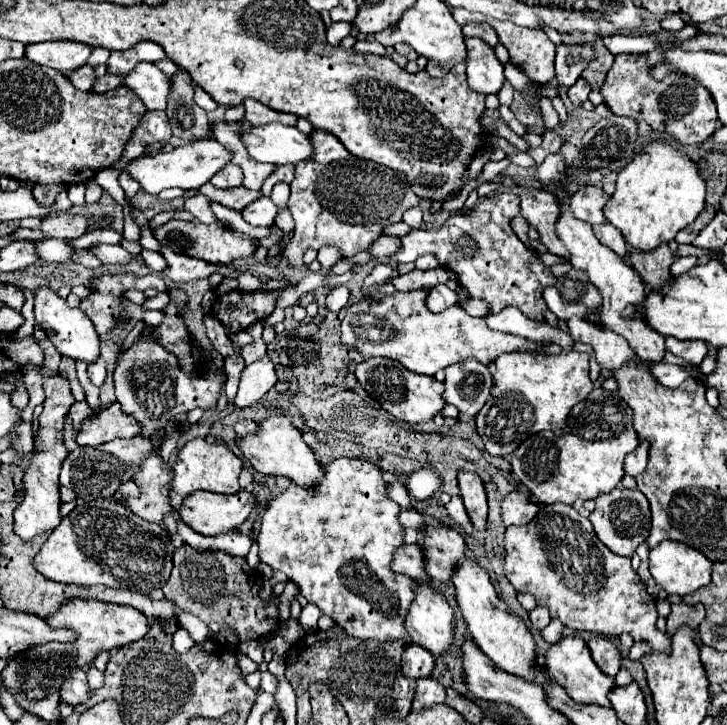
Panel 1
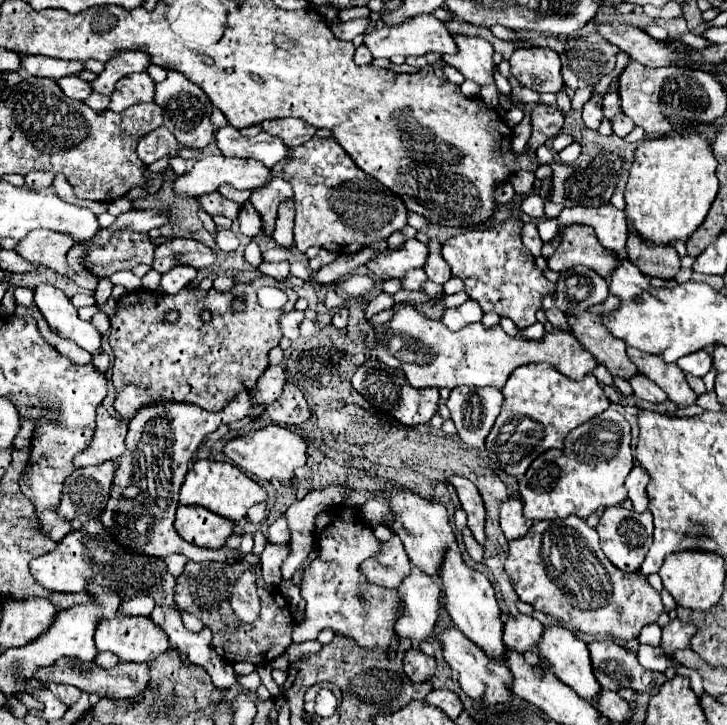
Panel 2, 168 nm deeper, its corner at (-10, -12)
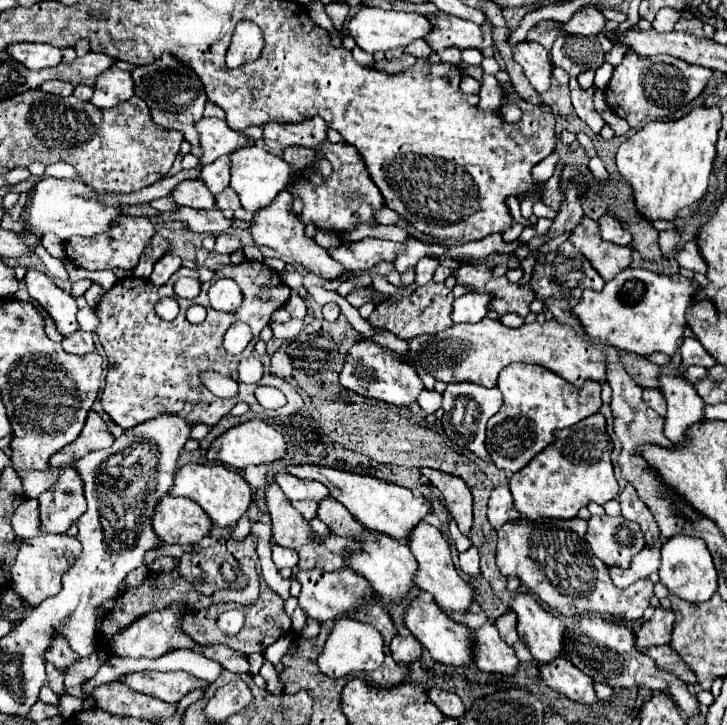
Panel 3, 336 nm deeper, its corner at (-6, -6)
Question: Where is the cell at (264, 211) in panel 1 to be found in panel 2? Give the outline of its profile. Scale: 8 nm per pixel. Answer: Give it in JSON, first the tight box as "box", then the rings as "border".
{"box":[238,202,266,238],"border":[[[244,202],[242,212],[238,216],[238,224],[240,224],[240,232],[248,238],[266,234],[266,232],[262,232],[262,216],[258,216],[258,210],[250,202]]]}

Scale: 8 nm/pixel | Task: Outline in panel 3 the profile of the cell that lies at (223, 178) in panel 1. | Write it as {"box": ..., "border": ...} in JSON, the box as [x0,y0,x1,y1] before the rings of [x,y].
{"box":[202,156,230,194],"border":[[[222,156],[202,168],[202,180],[212,194],[220,194],[230,182],[230,156]]]}

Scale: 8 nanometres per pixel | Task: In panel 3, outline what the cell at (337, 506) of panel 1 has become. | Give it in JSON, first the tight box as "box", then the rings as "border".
{"box":[298,570,370,622],"border":[[[300,570],[298,574],[298,582],[302,584],[302,592],[298,596],[300,608],[304,610],[304,614],[308,618],[314,618],[318,622],[326,622],[326,620],[334,620],[340,616],[346,616],[348,612],[352,612],[354,608],[360,606],[368,606],[368,598],[370,598],[370,584],[366,578],[358,576],[352,570],[338,570],[338,572],[324,572],[324,570]]]}

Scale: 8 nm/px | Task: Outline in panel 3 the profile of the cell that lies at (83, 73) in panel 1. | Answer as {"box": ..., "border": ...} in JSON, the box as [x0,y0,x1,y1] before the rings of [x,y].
{"box":[40,80,74,96],"border":[[[48,80],[48,82],[42,82],[40,84],[40,90],[42,92],[48,92],[48,94],[56,94],[56,96],[70,96],[74,86],[70,82],[60,82],[60,80]]]}

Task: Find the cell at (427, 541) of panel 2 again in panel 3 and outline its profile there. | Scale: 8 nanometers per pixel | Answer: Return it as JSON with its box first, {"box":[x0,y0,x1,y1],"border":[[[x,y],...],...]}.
{"box":[286,464,432,542],"border":[[[300,464],[300,466],[288,466],[286,468],[288,474],[296,476],[296,478],[308,478],[308,480],[316,480],[320,484],[324,484],[330,492],[332,498],[336,498],[340,504],[344,504],[348,508],[348,512],[360,520],[364,526],[384,532],[396,540],[406,542],[408,534],[412,532],[412,528],[422,522],[422,518],[426,514],[432,512],[428,500],[422,494],[414,494],[408,488],[378,480],[374,476],[362,476],[362,474],[354,474],[354,472],[342,472],[336,468],[328,468],[328,466],[318,466],[318,464]]]}

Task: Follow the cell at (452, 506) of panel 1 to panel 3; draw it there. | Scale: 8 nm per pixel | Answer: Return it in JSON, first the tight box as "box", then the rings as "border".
{"box":[460,546,480,578],"border":[[[470,546],[466,552],[460,554],[460,570],[472,578],[480,576],[480,558],[474,546]]]}

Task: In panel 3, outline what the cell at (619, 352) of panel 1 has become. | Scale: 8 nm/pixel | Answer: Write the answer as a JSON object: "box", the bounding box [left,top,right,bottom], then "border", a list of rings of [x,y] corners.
{"box":[644,390,666,416],"border":[[[644,390],[644,402],[658,414],[658,416],[666,416],[666,400],[662,396],[660,390]]]}

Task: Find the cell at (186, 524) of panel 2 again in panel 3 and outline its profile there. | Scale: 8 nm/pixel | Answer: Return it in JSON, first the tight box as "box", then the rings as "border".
{"box":[152,494,212,544],"border":[[[166,494],[154,508],[152,526],[164,544],[198,544],[208,534],[212,522],[196,502]]]}

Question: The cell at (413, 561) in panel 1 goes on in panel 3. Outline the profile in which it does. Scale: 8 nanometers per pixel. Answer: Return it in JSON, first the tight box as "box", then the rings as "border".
{"box":[264,482,350,572],"border":[[[276,482],[268,484],[266,490],[264,490],[264,500],[268,504],[268,512],[270,512],[270,518],[272,518],[272,536],[274,536],[274,542],[278,546],[286,546],[286,548],[292,548],[300,554],[300,570],[312,570],[312,568],[320,568],[320,570],[326,570],[326,572],[334,572],[334,570],[340,570],[344,568],[344,560],[342,560],[342,554],[348,550],[350,546],[350,540],[348,538],[342,538],[342,536],[336,536],[336,534],[328,534],[328,536],[318,536],[308,520],[302,518],[302,514],[292,508],[290,500],[284,496],[284,492],[280,490],[280,486]]]}

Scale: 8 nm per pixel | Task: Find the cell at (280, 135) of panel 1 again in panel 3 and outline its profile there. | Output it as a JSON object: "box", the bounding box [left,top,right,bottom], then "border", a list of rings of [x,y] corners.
{"box":[194,118,248,164],"border":[[[202,118],[194,126],[200,134],[200,164],[212,164],[216,158],[230,154],[248,142],[244,134],[234,132],[224,120],[218,118]]]}

